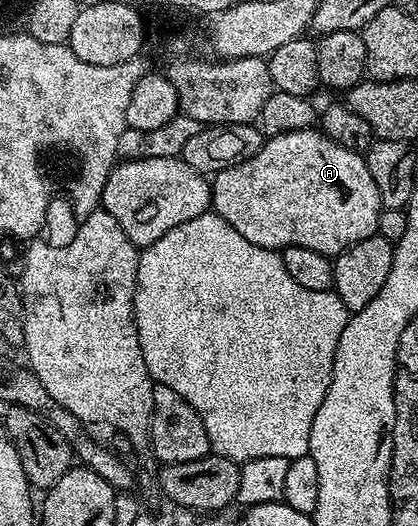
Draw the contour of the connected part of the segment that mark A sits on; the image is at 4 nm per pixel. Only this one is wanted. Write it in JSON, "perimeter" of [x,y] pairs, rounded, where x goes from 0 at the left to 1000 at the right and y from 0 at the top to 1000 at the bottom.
{"perimeter":[[[758,241],[699,247],[689,255],[648,259],[629,272],[620,289],[603,293],[603,300],[593,300],[533,327],[510,329],[507,395],[526,414],[536,414],[536,422],[545,422],[545,430],[555,430],[555,437],[574,437],[574,445],[584,445],[584,452],[593,452],[593,460],[603,460],[612,468],[648,475],[672,475],[689,468],[737,468],[737,475],[756,475],[792,490],[809,489],[813,481],[833,475],[852,460],[897,447],[904,437],[904,416],[916,399],[909,361],[900,361],[900,346],[890,346],[890,331],[880,331],[873,295],[794,270],[794,262],[778,259]]]}

